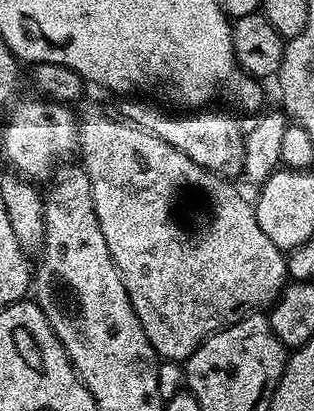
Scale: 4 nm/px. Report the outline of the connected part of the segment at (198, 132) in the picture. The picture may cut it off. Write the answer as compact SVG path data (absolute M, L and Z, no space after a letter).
M130 98L123 106L121 115L131 124L138 124L144 130L156 134L156 138L164 138L176 150L188 154L192 162L204 166L210 172L220 176L234 178L242 171L244 162L244 135L243 125L238 125L226 112L210 112L214 110L198 110L193 114L178 114L182 116L169 116L150 104L141 104L138 98Z

